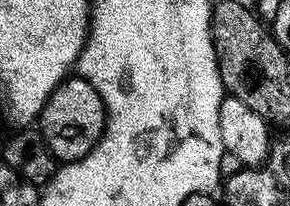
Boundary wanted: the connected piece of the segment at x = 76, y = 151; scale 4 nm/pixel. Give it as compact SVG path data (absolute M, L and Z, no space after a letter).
M79 76L60 84L44 107L38 121L38 130L44 143L59 163L84 160L96 148L107 127L107 112L101 96Z

